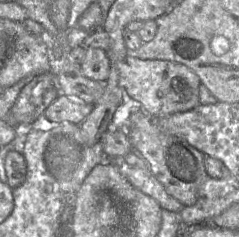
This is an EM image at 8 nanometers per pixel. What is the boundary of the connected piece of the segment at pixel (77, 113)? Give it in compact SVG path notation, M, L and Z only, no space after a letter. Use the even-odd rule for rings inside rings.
M66 95L58 96L44 111L44 118L52 124L71 122L80 125L93 110L94 104Z

